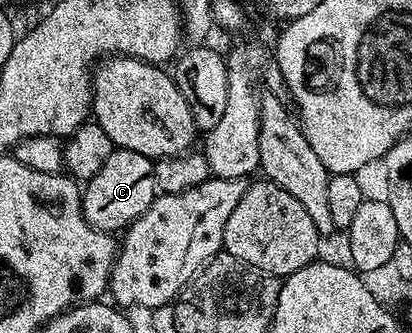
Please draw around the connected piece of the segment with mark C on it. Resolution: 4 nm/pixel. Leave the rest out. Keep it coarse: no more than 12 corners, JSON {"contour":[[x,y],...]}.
{"contour":[[119,148],[84,181],[81,209],[120,233],[157,199],[154,161]]}

